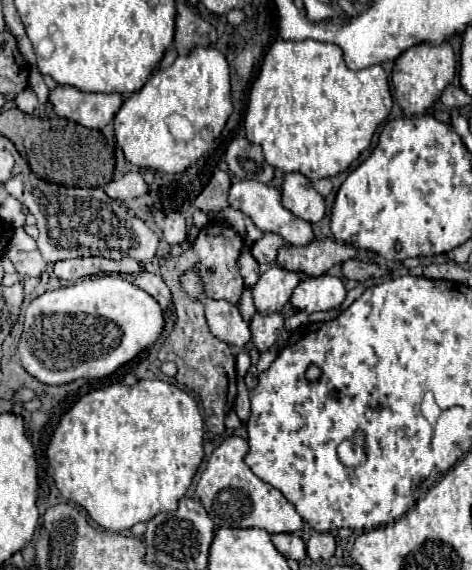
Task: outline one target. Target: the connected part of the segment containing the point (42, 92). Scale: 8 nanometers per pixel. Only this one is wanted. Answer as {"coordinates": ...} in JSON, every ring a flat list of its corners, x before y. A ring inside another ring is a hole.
{"coordinates":[[35,65,30,66,28,86,35,91,35,94,39,99,39,103,41,103,39,116,41,118,48,118,49,114,46,111,45,104,50,91,44,82,43,76,39,73]]}

